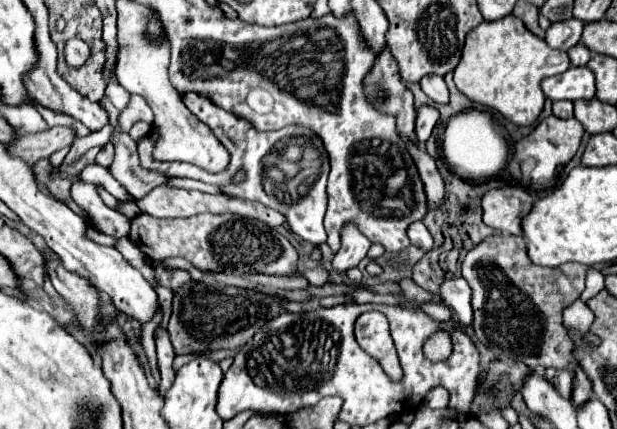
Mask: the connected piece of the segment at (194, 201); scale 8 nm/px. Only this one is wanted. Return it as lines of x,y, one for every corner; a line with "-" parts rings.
161,185
159,193
145,195
141,199
141,211
147,215
153,215
153,217
191,217
191,215
199,215
199,213
237,213
241,217
259,219
271,227
279,227
285,223
285,215
281,215
279,211
273,211
271,207
265,207
261,203
229,197
225,193
207,195
201,191
187,191
187,189
177,189
177,187
169,187
169,185

